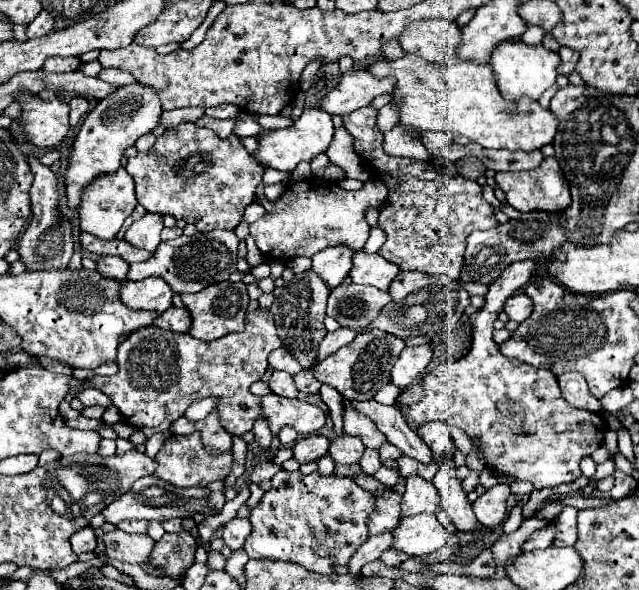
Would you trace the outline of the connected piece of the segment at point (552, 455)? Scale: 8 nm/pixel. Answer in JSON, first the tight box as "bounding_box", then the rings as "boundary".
{"bounding_box":[408,260,608,490],"boundary":[[[536,260],[514,262],[514,264],[510,264],[510,266],[502,272],[502,276],[500,276],[496,282],[490,284],[490,290],[488,290],[488,294],[486,294],[486,304],[484,304],[476,314],[470,316],[470,322],[472,322],[472,328],[474,328],[470,352],[468,352],[466,356],[462,356],[460,360],[456,360],[456,362],[440,362],[432,372],[428,372],[428,374],[424,376],[424,380],[422,380],[422,386],[424,386],[424,390],[426,390],[426,396],[424,396],[418,404],[412,404],[410,410],[408,410],[408,414],[410,414],[410,418],[412,418],[416,424],[426,424],[426,422],[430,422],[430,420],[442,420],[442,422],[454,424],[456,428],[464,430],[468,436],[474,436],[474,438],[480,440],[480,448],[482,448],[482,452],[484,452],[484,462],[486,462],[486,466],[490,466],[492,470],[496,470],[496,474],[512,474],[516,480],[532,482],[532,486],[534,486],[536,490],[542,490],[542,488],[554,488],[554,486],[558,486],[558,484],[570,484],[570,482],[574,482],[576,478],[580,478],[580,476],[582,476],[582,472],[580,472],[580,460],[582,460],[584,456],[590,456],[590,454],[602,444],[602,440],[604,440],[604,428],[608,428],[608,426],[606,426],[606,420],[604,420],[602,414],[590,412],[590,410],[578,410],[578,408],[570,406],[570,404],[564,400],[564,396],[562,396],[562,392],[560,392],[560,388],[558,388],[556,376],[550,374],[550,370],[534,368],[534,366],[530,366],[530,364],[526,364],[526,362],[518,362],[516,358],[506,358],[506,356],[500,352],[500,346],[498,346],[498,344],[494,342],[494,338],[492,338],[492,334],[494,334],[494,320],[496,320],[498,314],[502,312],[502,306],[504,306],[506,298],[510,298],[516,290],[524,288],[526,280],[530,280],[530,276],[532,276],[534,272],[536,272]]]}

